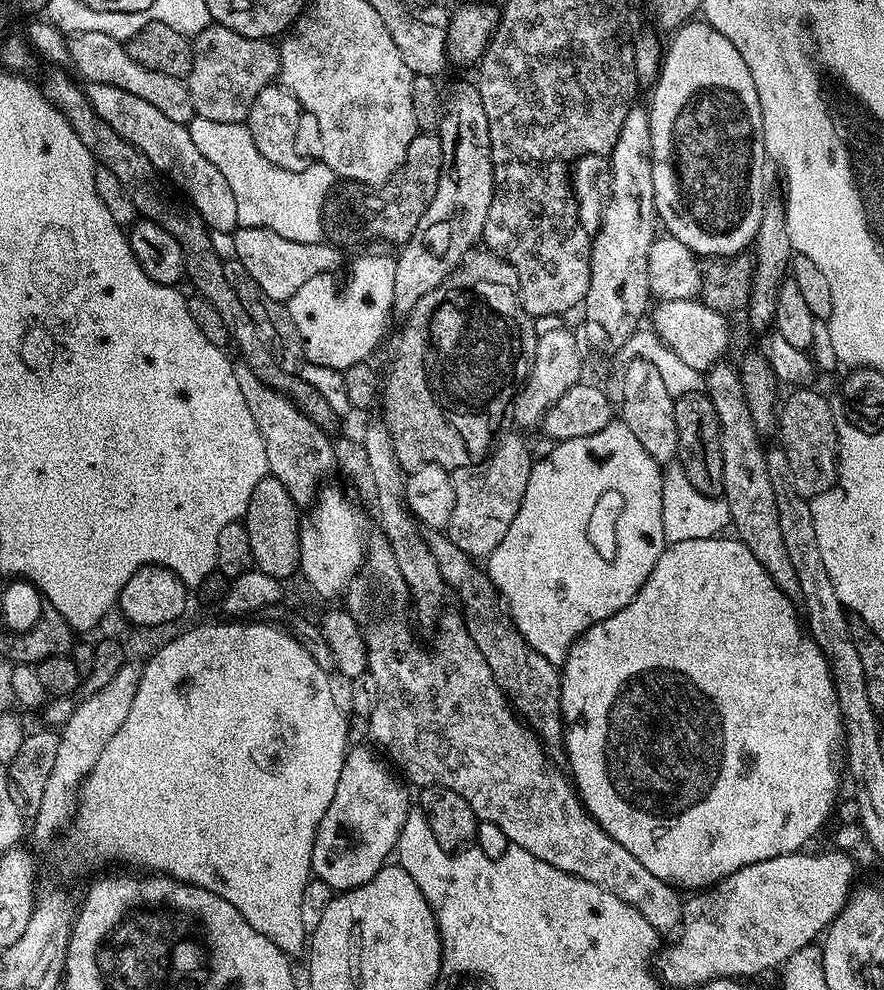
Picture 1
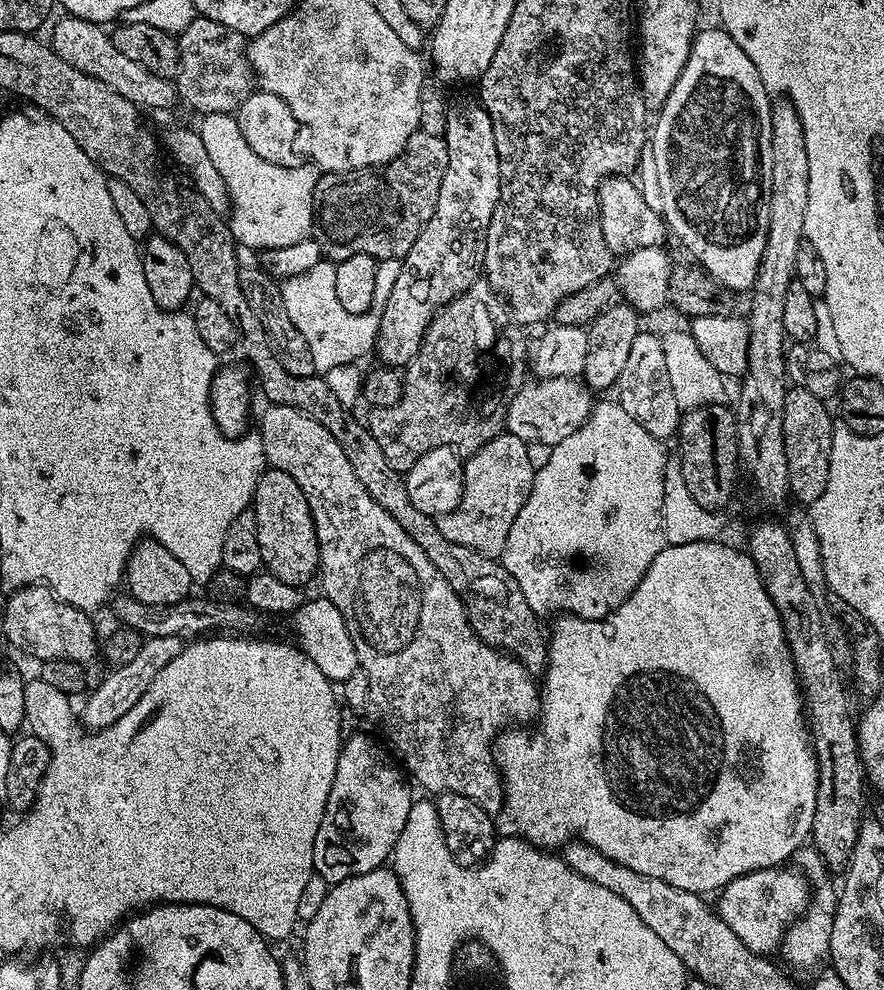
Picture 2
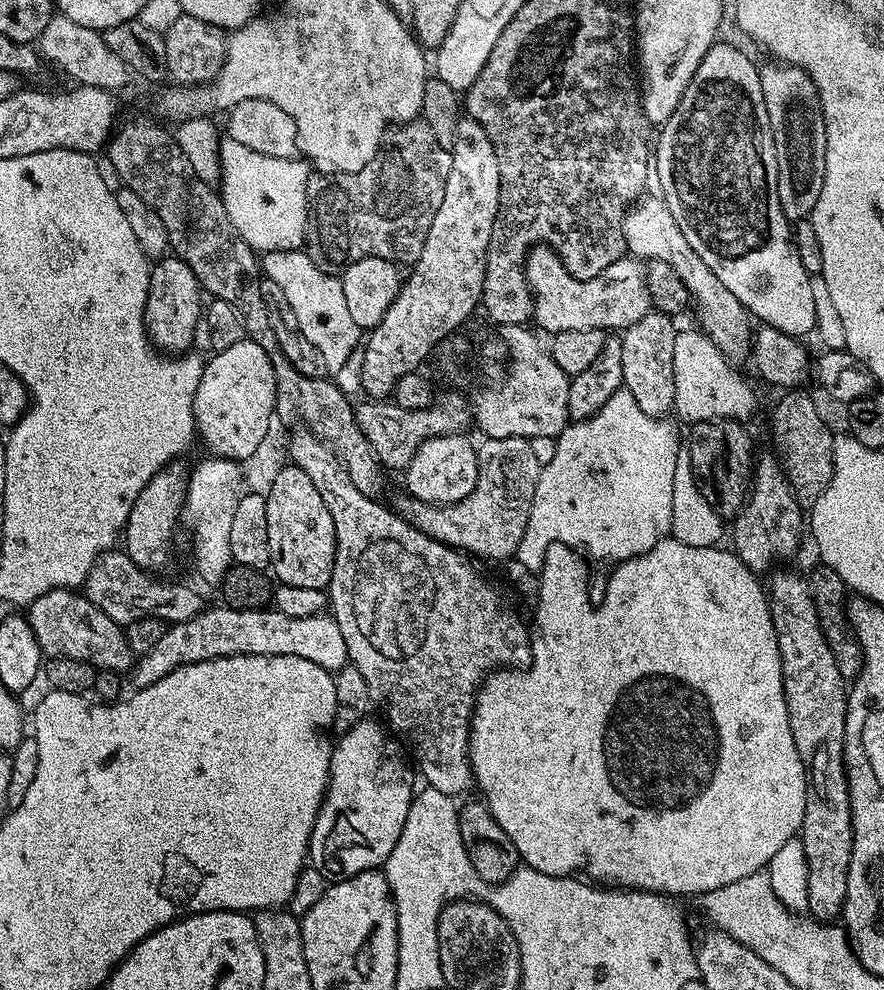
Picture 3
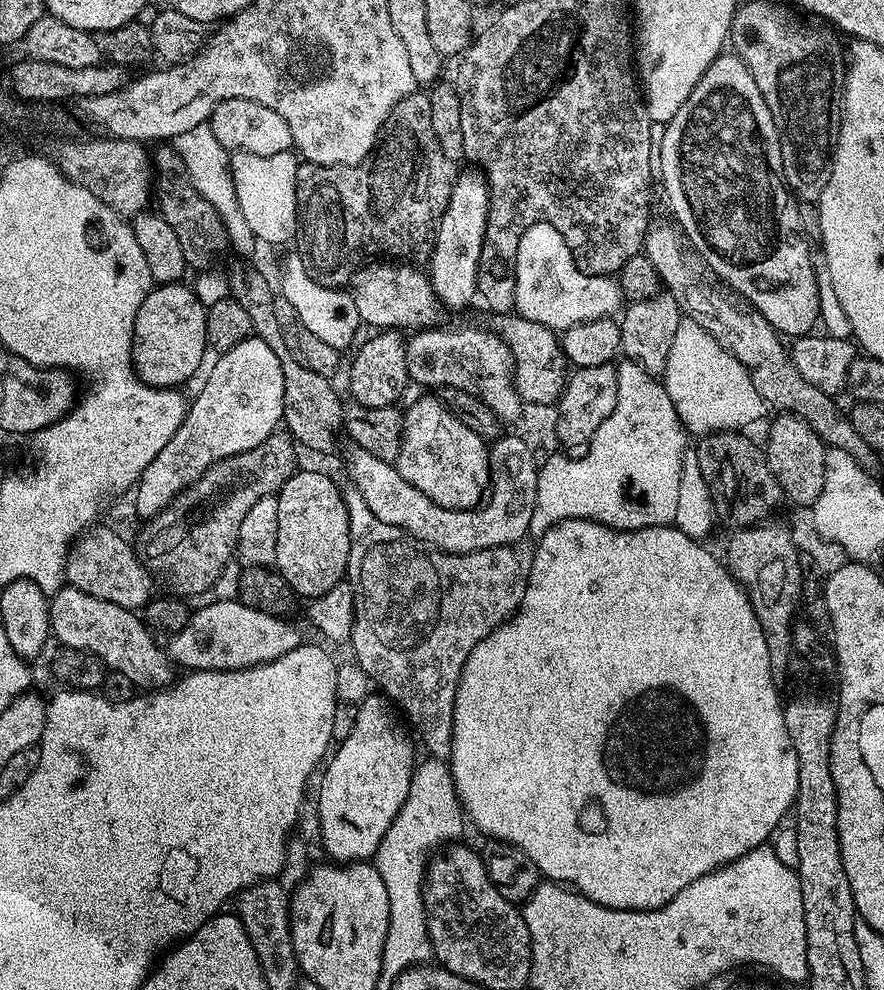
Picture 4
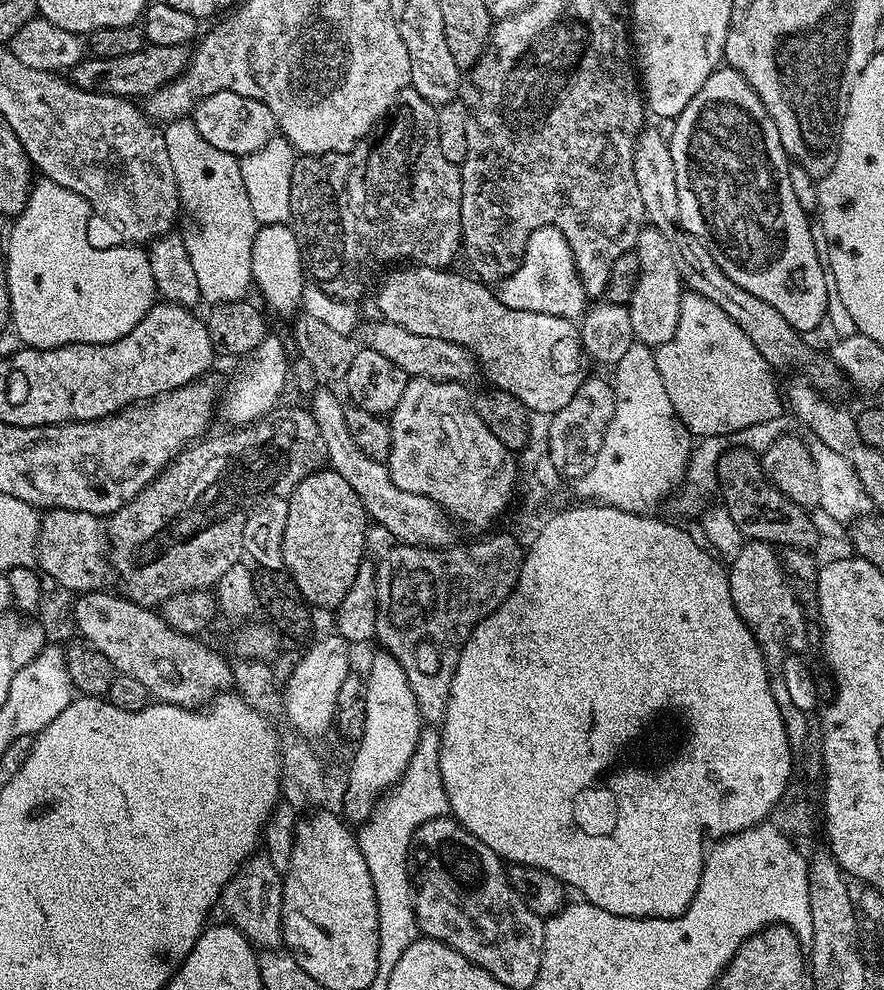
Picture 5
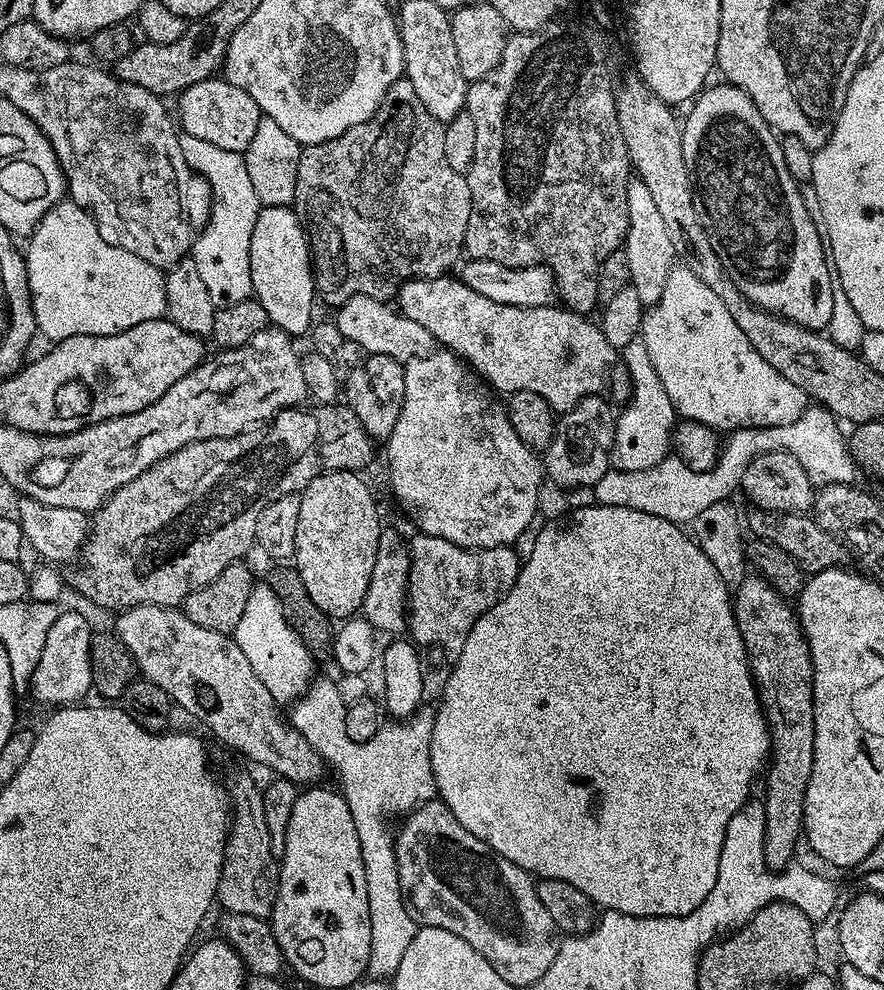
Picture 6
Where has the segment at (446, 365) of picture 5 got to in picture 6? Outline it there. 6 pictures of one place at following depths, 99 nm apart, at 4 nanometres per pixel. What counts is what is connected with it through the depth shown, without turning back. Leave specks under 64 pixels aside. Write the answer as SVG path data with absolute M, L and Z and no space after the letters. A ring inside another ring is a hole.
M352 296L339 305L337 312L340 313L334 316L334 323L338 330L350 342L358 342L361 353L374 356L386 354L395 360L407 362L437 351L438 345L430 330L425 330L420 323L406 318L391 303L369 296Z

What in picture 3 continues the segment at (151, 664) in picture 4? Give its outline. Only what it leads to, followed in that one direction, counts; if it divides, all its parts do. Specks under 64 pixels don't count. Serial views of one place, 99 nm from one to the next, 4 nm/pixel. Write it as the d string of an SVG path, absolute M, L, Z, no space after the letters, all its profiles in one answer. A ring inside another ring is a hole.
M50 588L27 605L26 617L45 657L78 658L78 662L91 664L97 670L117 674L127 673L134 663L124 628L106 618L106 614L79 591Z

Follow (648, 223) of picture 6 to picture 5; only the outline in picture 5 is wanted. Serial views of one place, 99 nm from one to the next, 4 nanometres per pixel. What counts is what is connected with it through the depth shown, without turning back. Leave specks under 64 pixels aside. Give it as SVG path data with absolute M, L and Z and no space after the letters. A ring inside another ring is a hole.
M646 226L641 230L634 251L640 263L640 273L632 301L626 306L630 314L630 326L635 343L645 344L655 350L674 336L678 326L682 281L678 274L676 255L672 253L667 238L658 229Z

